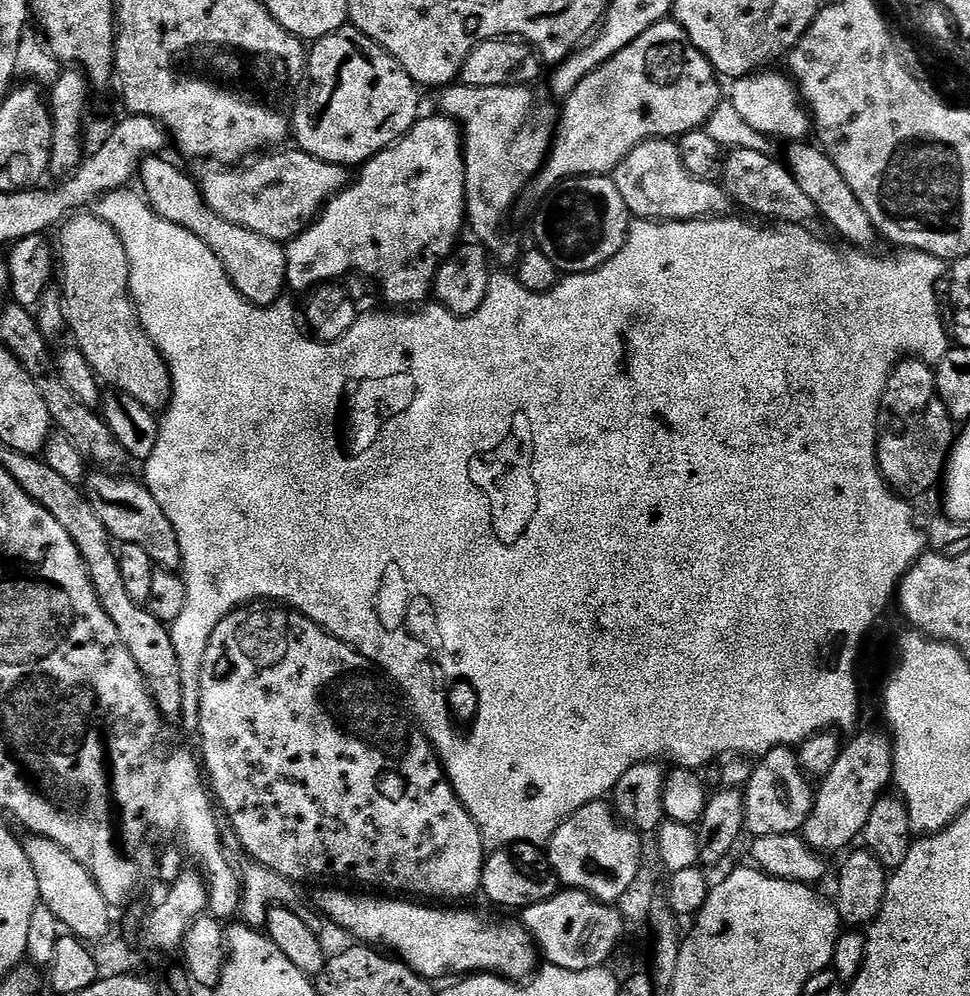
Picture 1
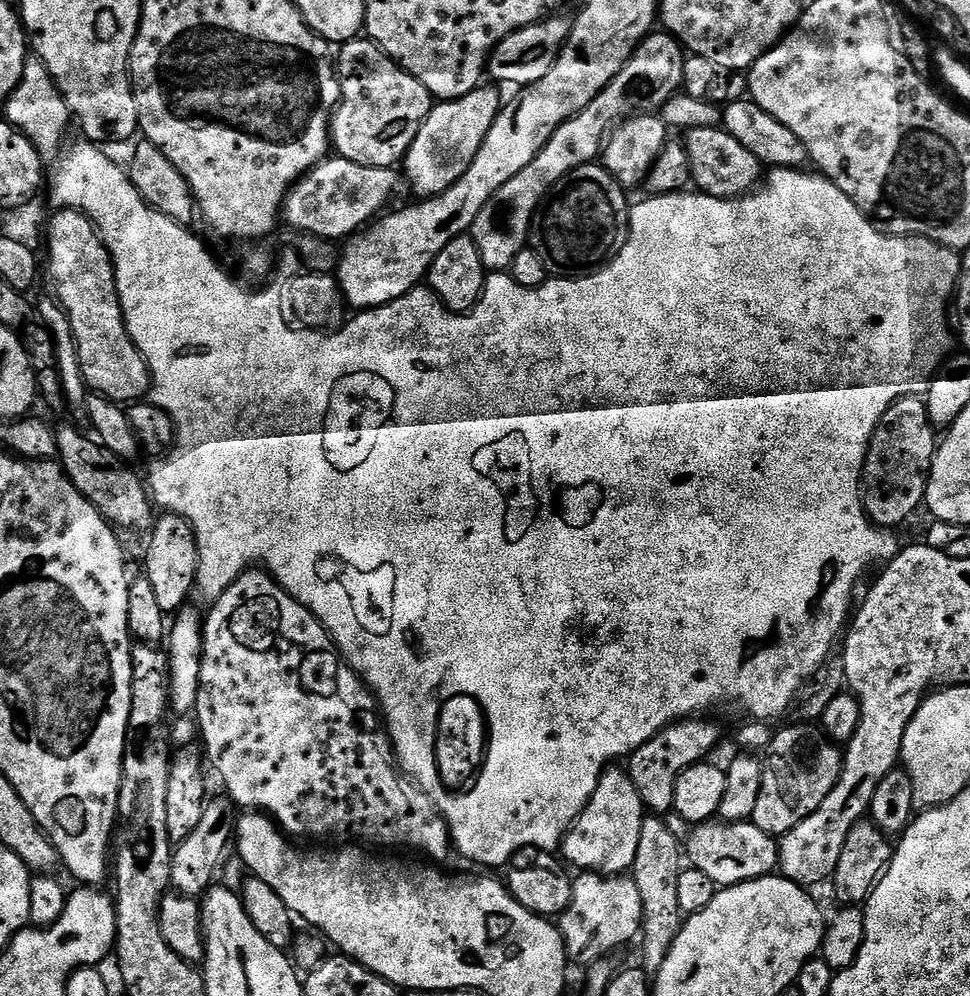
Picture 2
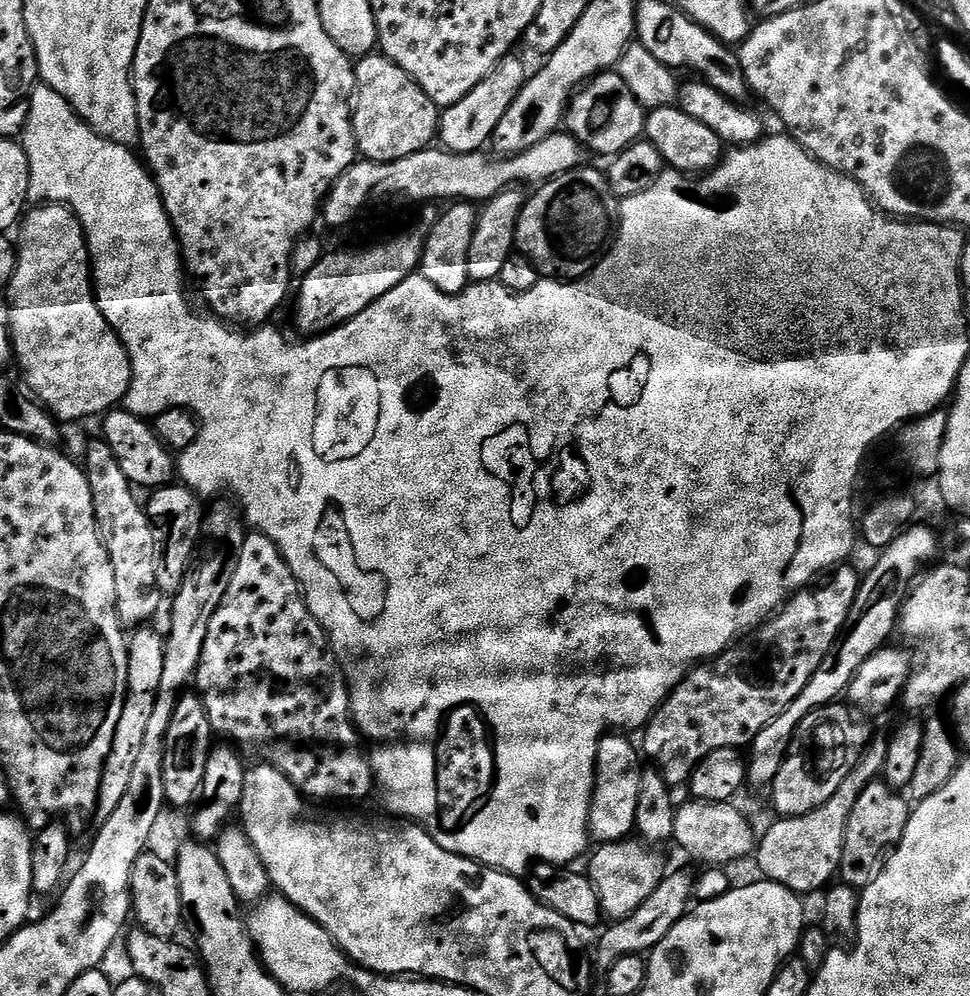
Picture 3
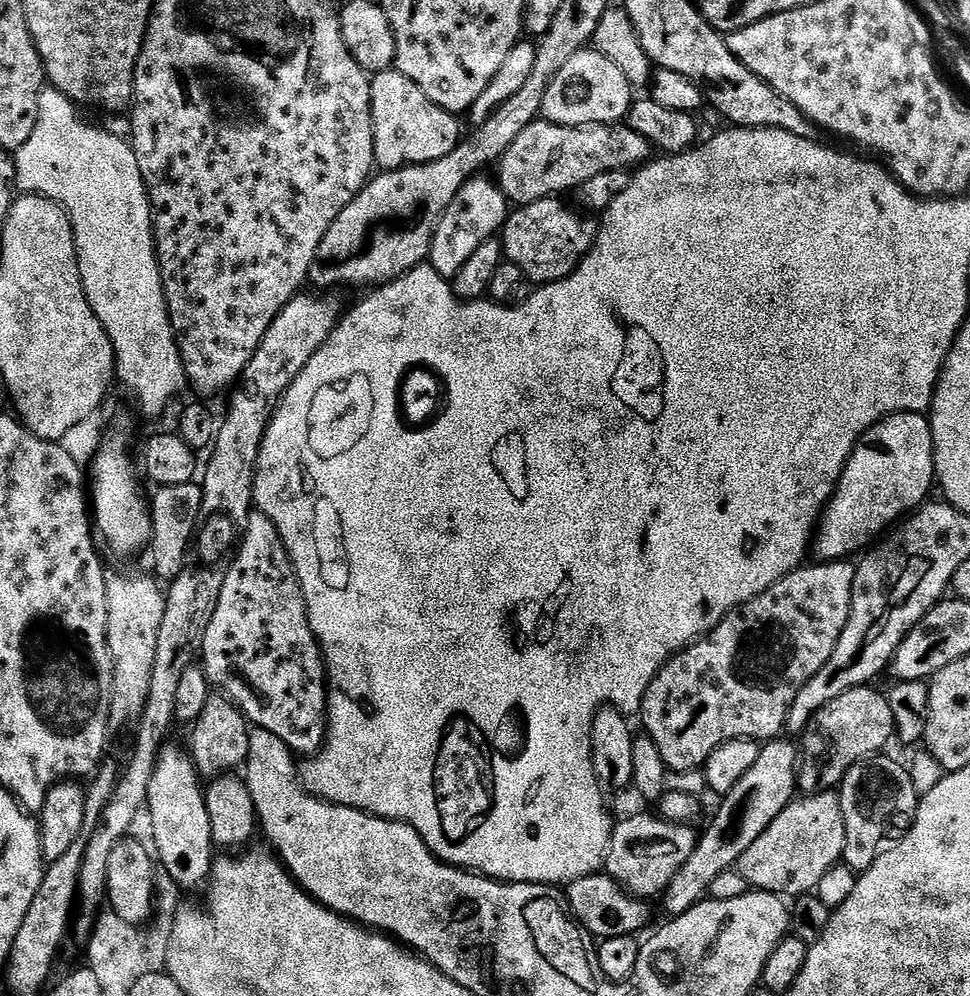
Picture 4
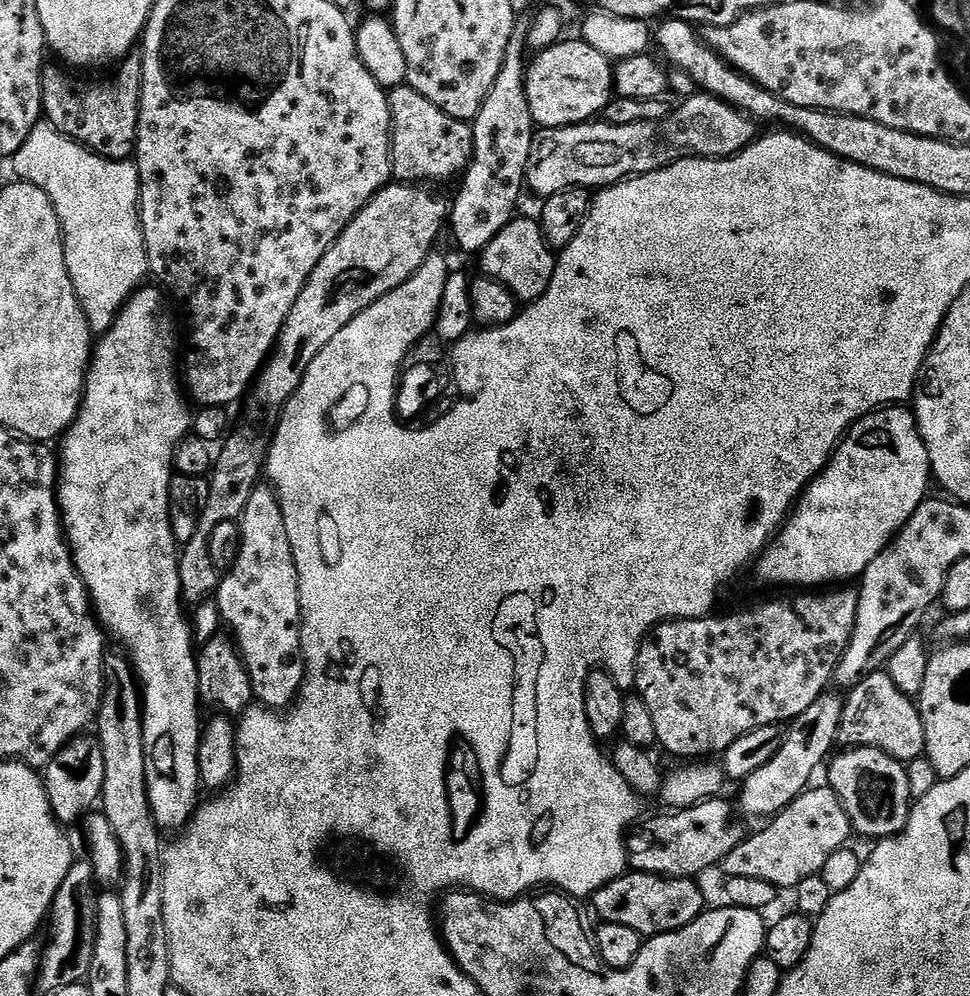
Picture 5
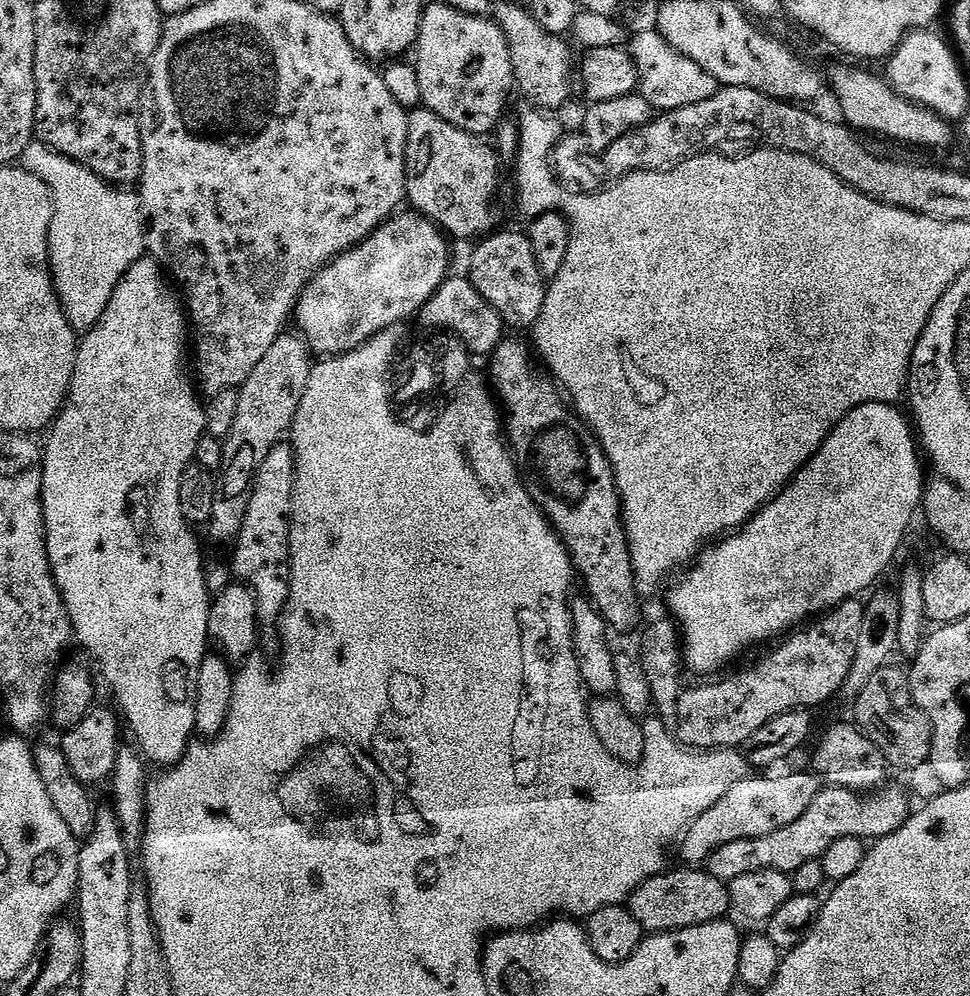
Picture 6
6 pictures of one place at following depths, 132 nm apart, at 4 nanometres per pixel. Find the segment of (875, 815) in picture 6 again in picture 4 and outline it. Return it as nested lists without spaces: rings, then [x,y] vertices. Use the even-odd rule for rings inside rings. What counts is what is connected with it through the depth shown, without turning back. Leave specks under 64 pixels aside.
[[[832,790],[808,794],[793,799],[786,810],[762,830],[754,846],[750,846],[736,863],[735,871],[746,878],[749,889],[772,892],[781,898],[799,898],[815,893],[818,882],[822,882],[822,874],[841,863],[845,838],[839,795]]]

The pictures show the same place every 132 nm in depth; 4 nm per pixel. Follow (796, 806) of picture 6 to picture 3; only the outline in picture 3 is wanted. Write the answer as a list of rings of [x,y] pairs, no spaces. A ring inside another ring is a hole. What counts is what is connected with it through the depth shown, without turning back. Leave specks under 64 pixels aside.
[[[636,838],[618,840],[615,844],[600,844],[597,849],[596,853],[591,853],[592,861],[586,867],[586,875],[596,887],[601,913],[615,922],[634,914],[634,910],[638,910],[638,906],[642,906],[642,902],[658,890],[666,875],[666,867],[662,857],[655,856],[652,853],[655,851],[647,843]]]

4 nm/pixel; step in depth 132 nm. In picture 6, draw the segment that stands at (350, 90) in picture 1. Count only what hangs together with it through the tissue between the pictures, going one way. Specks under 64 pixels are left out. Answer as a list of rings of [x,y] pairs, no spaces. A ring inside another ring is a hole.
[[[416,106],[416,109],[413,107],[409,111],[408,141],[404,159],[408,187],[406,200],[419,215],[427,216],[449,237],[457,236],[460,240],[475,241],[489,235],[497,227],[494,191],[498,188],[500,163],[501,157],[485,137],[458,130],[458,126],[450,126],[450,122],[438,118],[438,114],[434,114],[429,108]]]

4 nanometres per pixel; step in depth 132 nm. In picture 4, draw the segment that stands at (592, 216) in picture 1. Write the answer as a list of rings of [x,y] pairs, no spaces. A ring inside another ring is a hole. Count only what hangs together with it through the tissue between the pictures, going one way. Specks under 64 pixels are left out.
[[[549,198],[533,204],[521,204],[515,210],[509,211],[508,220],[502,229],[502,243],[507,263],[519,266],[522,274],[526,274],[526,278],[530,278],[536,286],[553,284],[571,276],[574,269],[586,258],[586,254],[594,246],[596,236],[601,230],[601,225],[597,221],[595,224],[594,221],[587,220],[587,218],[592,219],[587,215],[584,217],[571,212],[560,200],[563,199]]]

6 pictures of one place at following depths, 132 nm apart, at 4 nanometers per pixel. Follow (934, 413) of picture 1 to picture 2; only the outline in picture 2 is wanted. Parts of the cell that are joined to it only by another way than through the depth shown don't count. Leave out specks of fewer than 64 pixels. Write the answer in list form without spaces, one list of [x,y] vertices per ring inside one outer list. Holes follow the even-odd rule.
[[[909,394],[895,400],[882,414],[878,426],[874,430],[872,440],[868,444],[868,453],[864,459],[864,474],[862,477],[862,495],[864,498],[864,513],[875,527],[889,530],[899,529],[899,524],[908,520],[911,512],[916,512],[924,504],[924,495],[928,489],[928,475],[936,457],[938,447],[938,432],[933,428],[928,417],[928,406],[919,395]]]

